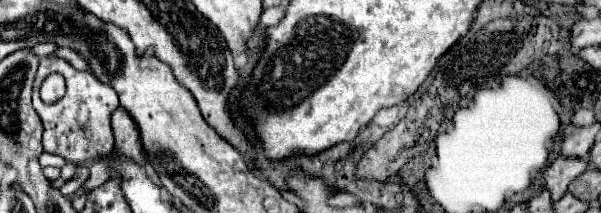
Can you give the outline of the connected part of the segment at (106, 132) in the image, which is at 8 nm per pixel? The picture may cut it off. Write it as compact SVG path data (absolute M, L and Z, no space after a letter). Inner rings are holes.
M54 55L42 59L38 73L36 73L36 79L34 79L32 103L34 103L38 117L42 119L42 125L44 125L44 139L42 141L44 141L46 153L60 155L66 161L82 163L82 161L106 155L108 151L114 149L110 115L118 107L118 95L116 95L116 91L112 91L112 87L108 87L106 83L100 83L100 79L96 79L96 75L92 75L90 71L76 71L68 61L54 57ZM54 71L64 75L66 95L56 103L46 105L40 99L38 89L40 89L40 83L44 81L44 77L54 73Z

